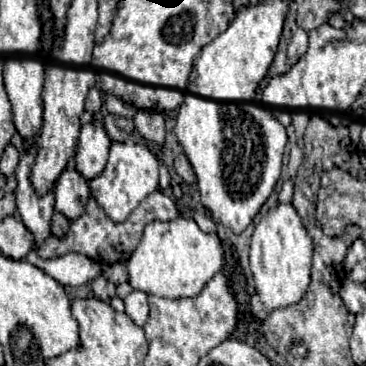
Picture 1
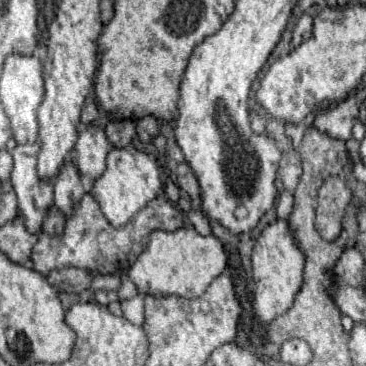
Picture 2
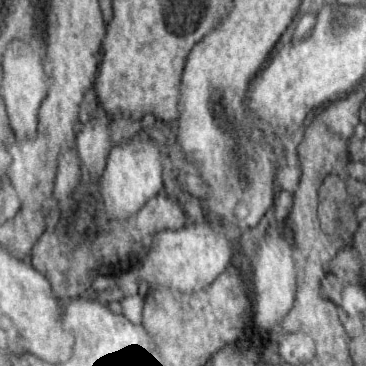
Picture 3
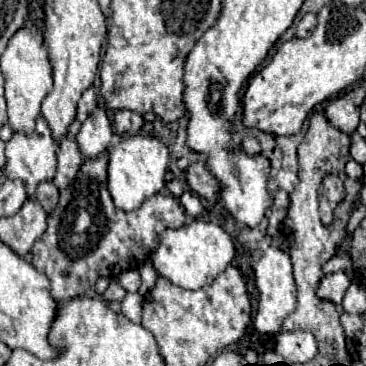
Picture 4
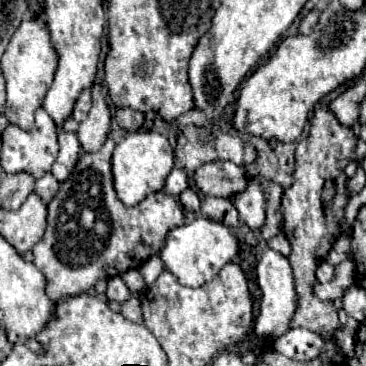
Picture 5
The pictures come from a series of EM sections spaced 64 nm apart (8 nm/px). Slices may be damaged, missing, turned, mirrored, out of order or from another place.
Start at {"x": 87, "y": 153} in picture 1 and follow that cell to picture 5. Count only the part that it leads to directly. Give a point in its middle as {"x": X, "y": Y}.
{"x": 92, "y": 134}

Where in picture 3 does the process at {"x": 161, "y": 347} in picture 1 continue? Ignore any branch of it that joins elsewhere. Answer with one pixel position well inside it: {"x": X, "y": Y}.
{"x": 188, "y": 330}

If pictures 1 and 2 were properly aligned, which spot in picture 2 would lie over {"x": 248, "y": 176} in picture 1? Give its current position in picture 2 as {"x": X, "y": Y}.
{"x": 246, "y": 187}

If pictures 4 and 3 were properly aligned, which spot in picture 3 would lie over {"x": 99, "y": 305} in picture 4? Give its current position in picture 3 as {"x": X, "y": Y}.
{"x": 99, "y": 305}

